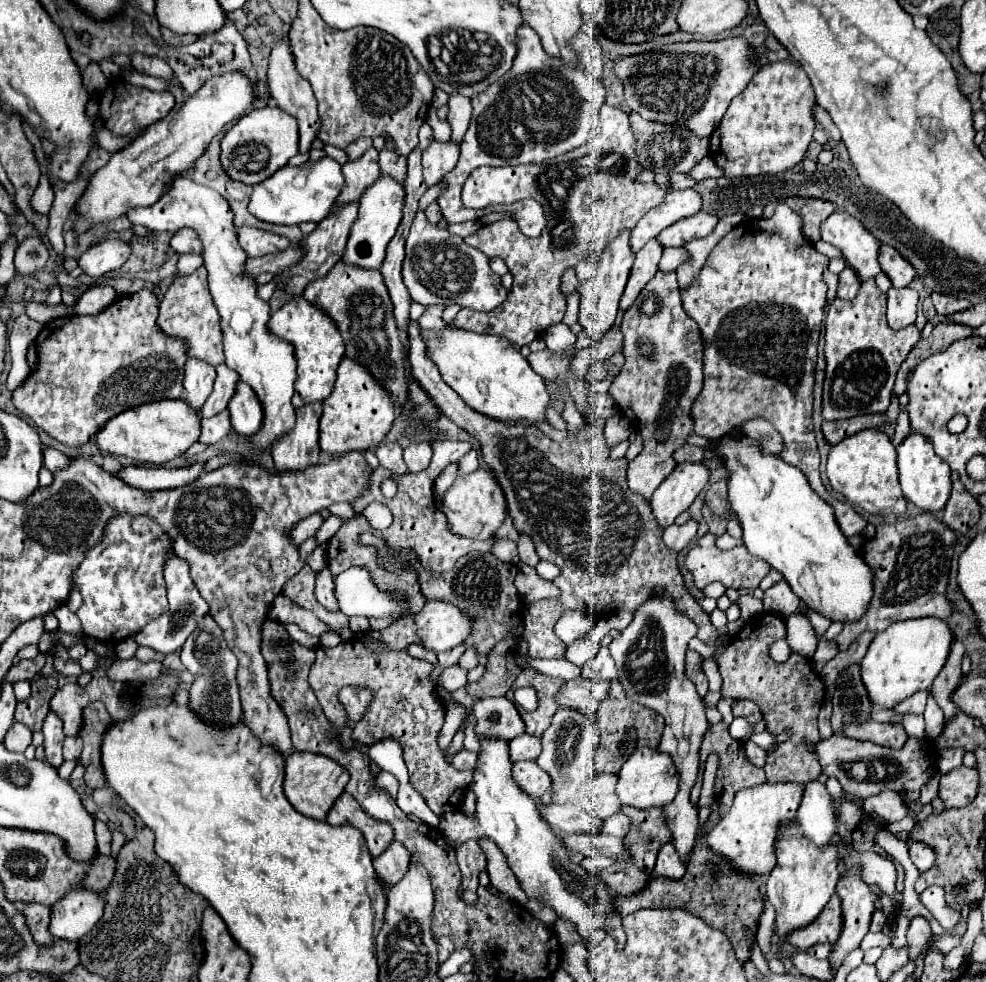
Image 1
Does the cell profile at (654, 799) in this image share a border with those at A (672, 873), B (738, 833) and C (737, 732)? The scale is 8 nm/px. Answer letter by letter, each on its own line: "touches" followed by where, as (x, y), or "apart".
A: apart
B: apart
C: apart

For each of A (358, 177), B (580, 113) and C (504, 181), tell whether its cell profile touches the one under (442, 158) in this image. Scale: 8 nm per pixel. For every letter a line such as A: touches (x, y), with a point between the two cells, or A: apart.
A: apart
B: touches (455, 164)
C: apart

